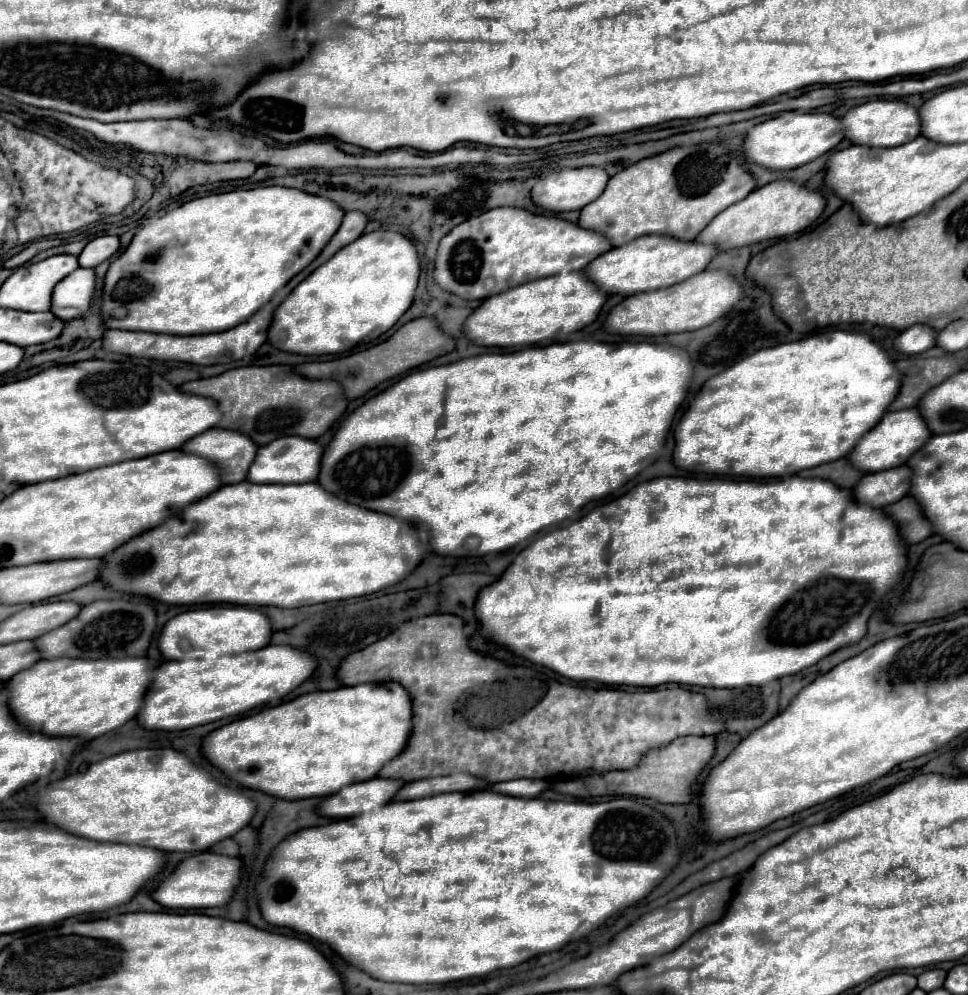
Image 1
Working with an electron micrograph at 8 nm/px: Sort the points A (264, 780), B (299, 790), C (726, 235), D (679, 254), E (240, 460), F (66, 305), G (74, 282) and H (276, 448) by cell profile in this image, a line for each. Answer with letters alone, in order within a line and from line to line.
A B
C
D
E
F G
H

